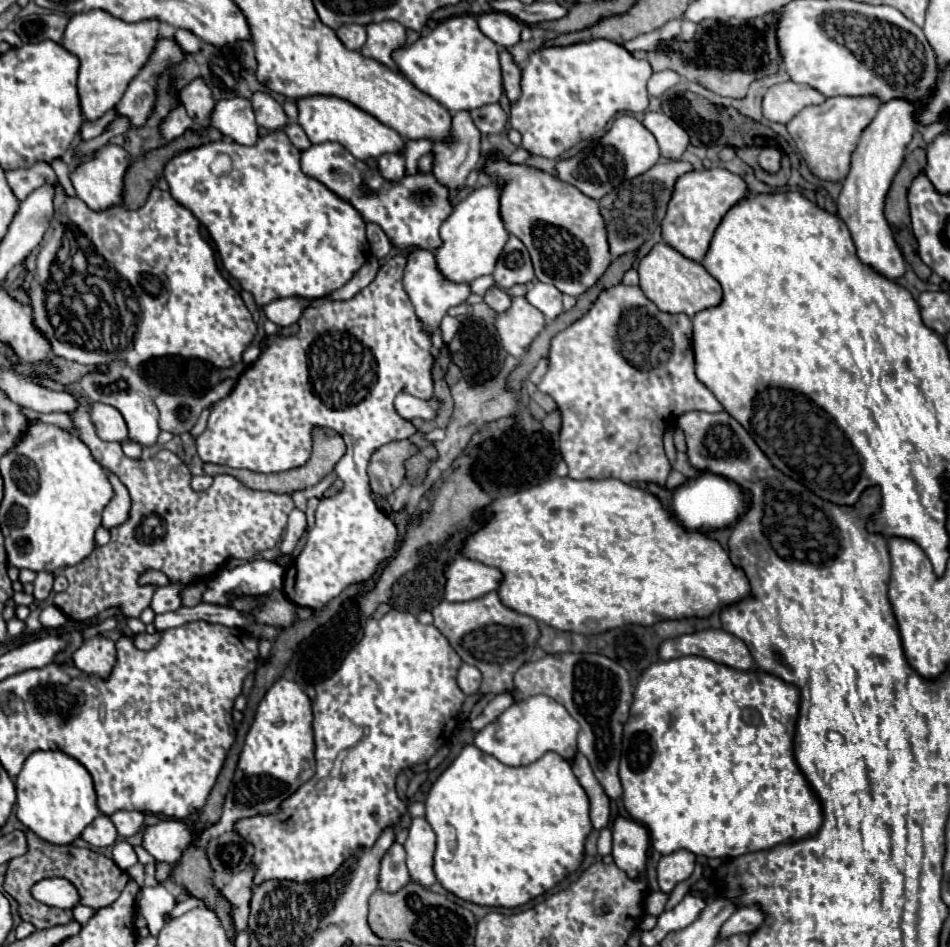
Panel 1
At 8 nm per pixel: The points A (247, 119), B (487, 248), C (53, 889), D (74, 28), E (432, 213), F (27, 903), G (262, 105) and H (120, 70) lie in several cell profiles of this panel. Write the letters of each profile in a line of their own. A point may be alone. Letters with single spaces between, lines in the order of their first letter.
A
B
C
D H
E
F
G

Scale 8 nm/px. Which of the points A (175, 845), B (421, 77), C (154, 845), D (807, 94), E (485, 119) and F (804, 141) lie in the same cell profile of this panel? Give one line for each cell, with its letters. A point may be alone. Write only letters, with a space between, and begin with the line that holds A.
A C
B
D
E
F

